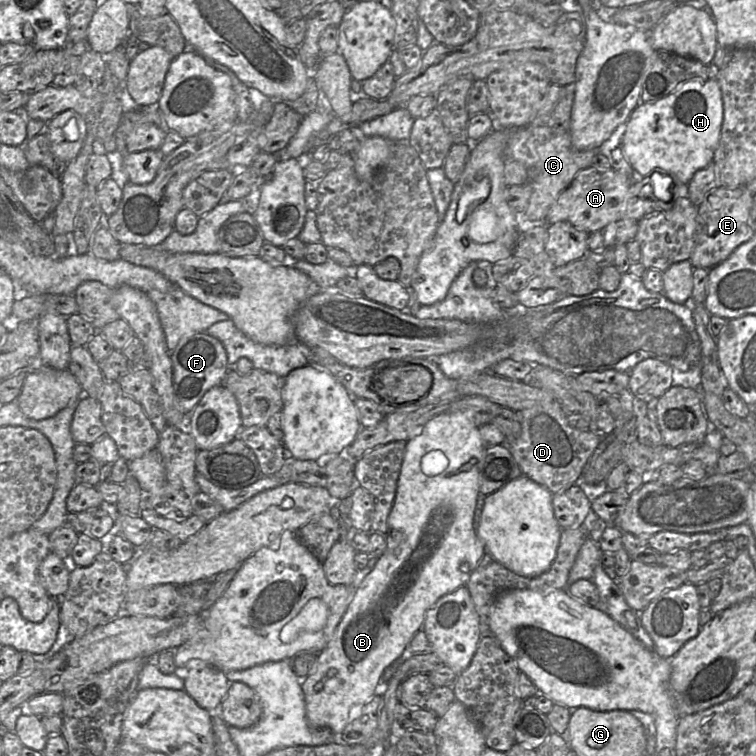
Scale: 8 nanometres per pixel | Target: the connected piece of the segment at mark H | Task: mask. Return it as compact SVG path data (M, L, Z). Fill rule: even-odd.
M716 79L689 80L656 102L641 102L626 122L621 148L637 177L653 172L670 175L674 183L689 184L694 174L713 163L719 145L724 117L722 92Z

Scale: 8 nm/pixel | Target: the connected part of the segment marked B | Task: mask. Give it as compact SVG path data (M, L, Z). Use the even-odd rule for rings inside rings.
M448 411L441 413L429 420L422 430L406 443L406 450L397 482L397 490L392 509L388 517L387 547L383 555L378 559L372 571L363 579L358 579L352 595L352 600L347 607L333 637L325 648L318 653L313 672L301 680L306 705L306 717L311 726L315 728L329 729L338 737L353 719L358 709L379 692L382 687L383 671L395 662L400 662L407 655L407 647L412 637L422 629L426 612L444 595L457 590L467 584L472 572L477 568L486 548L478 537L474 528L474 513L477 498L479 496L479 467L484 460L485 447L480 437L479 428L462 412Z

